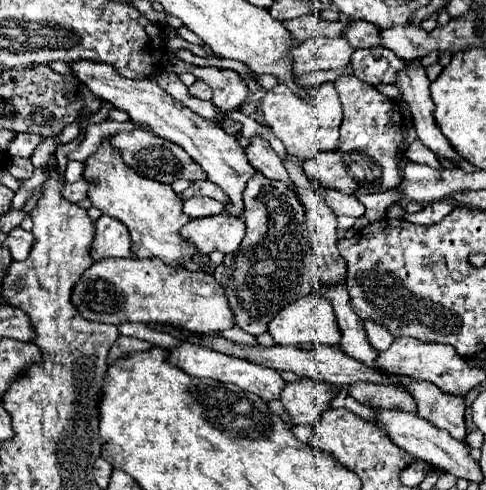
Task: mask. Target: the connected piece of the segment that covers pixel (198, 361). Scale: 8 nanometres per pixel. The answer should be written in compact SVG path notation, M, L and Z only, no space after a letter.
M186 341L168 351L168 363L180 367L182 371L186 371L192 377L216 379L220 383L232 383L232 385L236 385L244 391L260 395L264 401L278 399L282 389L284 389L284 381L282 381L282 377L276 369L268 369L268 367L260 367L260 365L244 361L244 359L234 359L234 357L228 357L228 355L220 355L220 353L208 349L208 347L200 347L200 345L196 347L196 345L186 343Z

